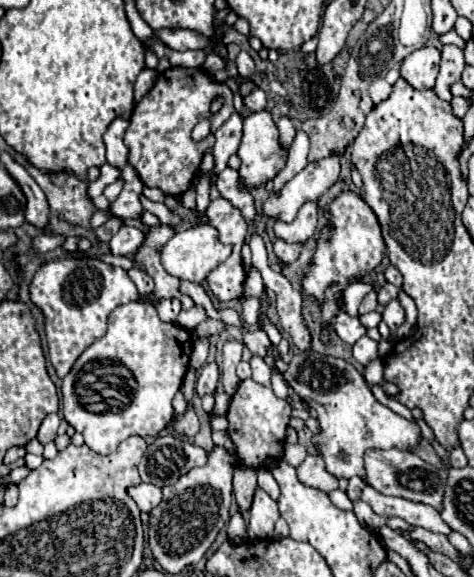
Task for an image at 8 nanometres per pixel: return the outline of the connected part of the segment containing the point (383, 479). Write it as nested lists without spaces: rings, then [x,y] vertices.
[[[370,448],[370,450],[366,450],[364,466],[366,466],[366,474],[368,474],[368,484],[374,490],[378,490],[380,494],[400,496],[400,498],[406,498],[412,502],[422,502],[422,504],[428,504],[428,506],[436,508],[438,512],[442,512],[444,488],[446,488],[446,478],[448,478],[448,474],[444,470],[438,470],[438,468],[426,464],[416,454],[412,454],[408,450],[398,450],[398,448],[390,448],[390,450]]]

